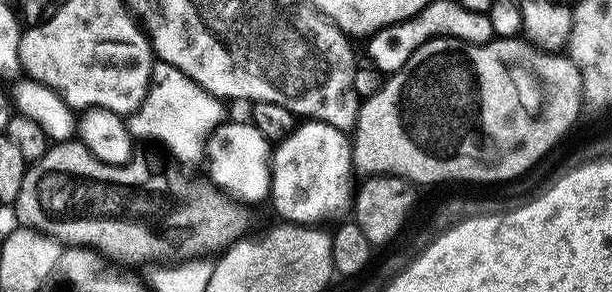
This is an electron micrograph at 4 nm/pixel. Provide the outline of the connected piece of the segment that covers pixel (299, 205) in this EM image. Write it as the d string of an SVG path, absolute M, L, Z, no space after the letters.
M304 120L302 123L296 124L295 127L274 146L273 156L271 159L271 190L269 192L270 204L275 204L275 209L280 213L282 220L287 223L319 223L322 217L327 217L330 213L339 213L343 208L348 208L349 202L353 197L353 184L351 185L351 177L353 175L353 166L351 164L351 145L346 132L332 125L325 124L324 121Z

